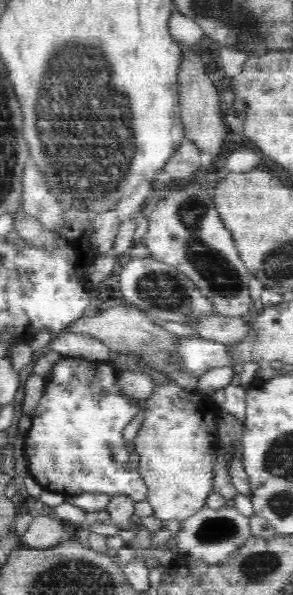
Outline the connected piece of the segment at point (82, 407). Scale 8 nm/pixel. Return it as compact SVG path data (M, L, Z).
M65 357L46 376L47 388L31 414L32 426L23 442L28 473L43 490L63 494L66 498L82 493L126 494L136 502L147 498L147 485L139 470L130 463L130 453L126 450L127 442L123 435L125 427L138 414L136 398L122 393L118 383L119 372L106 362Z

